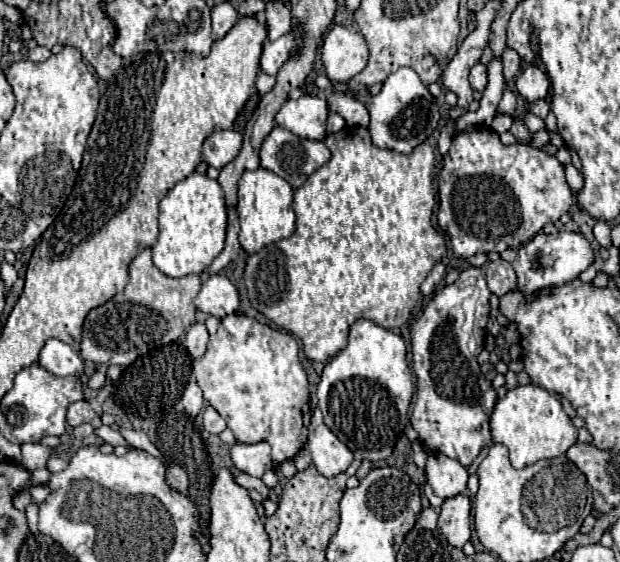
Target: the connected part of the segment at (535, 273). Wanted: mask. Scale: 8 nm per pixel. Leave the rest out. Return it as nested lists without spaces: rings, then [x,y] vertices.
[[[558,231],[554,235],[538,233],[532,241],[522,245],[518,249],[518,257],[512,263],[512,267],[518,273],[518,289],[522,293],[532,293],[542,287],[562,285],[576,279],[580,273],[584,273],[592,265],[592,261],[594,261],[594,251],[582,233]]]

